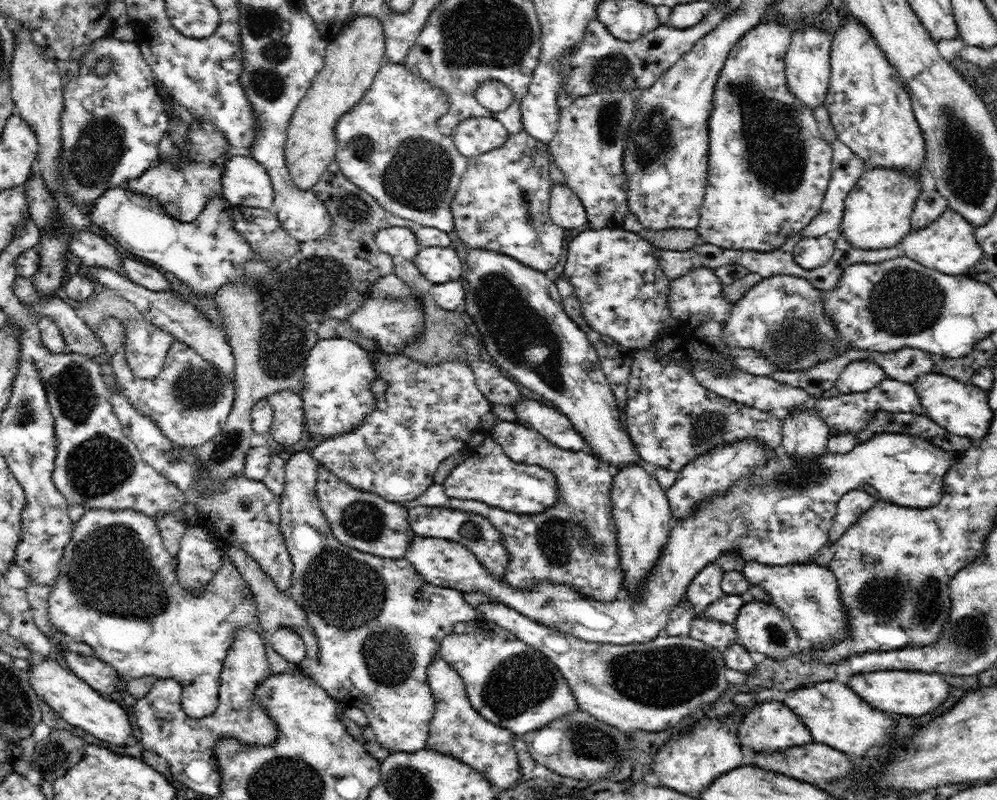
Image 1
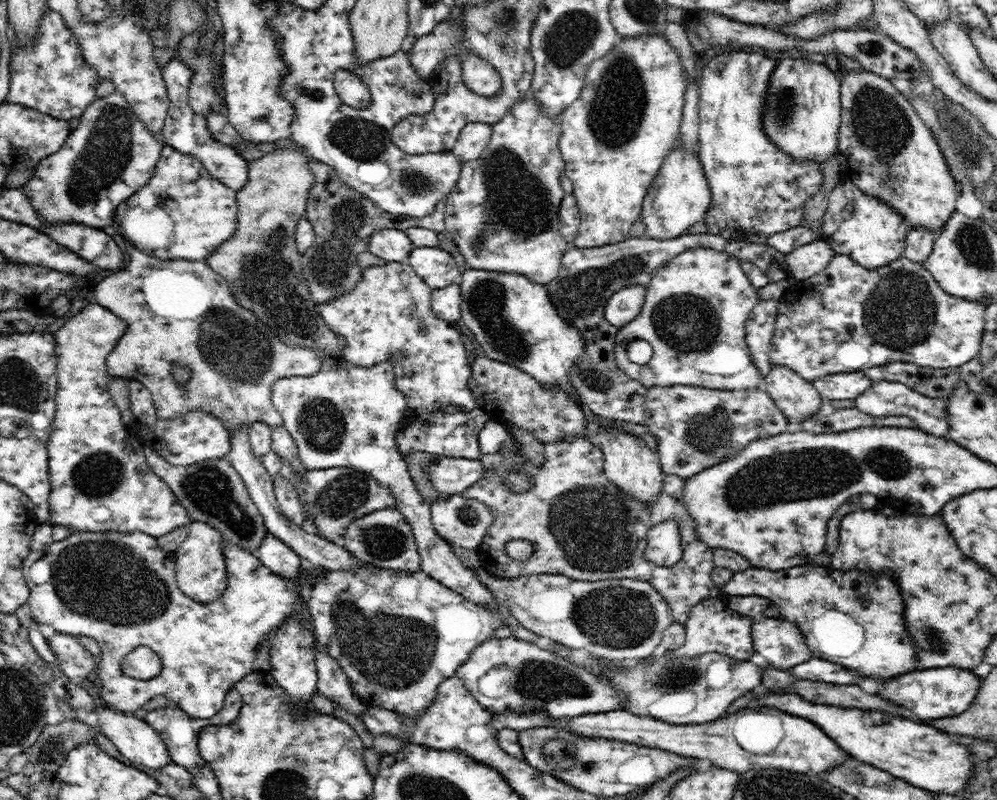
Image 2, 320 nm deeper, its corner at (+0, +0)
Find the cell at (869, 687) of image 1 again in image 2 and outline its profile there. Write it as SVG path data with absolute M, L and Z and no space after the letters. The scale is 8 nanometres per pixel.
M933 668L930 669L916 669L910 674L906 674L908 678L908 684L914 682L918 686L918 694L916 698L912 696L910 700L900 700L900 688L904 686L904 678L890 678L886 682L882 682L882 686L876 695L882 696L888 702L894 702L898 706L904 706L908 710L912 710L914 714L918 714L919 720L928 720L928 718L946 718L946 716L958 716L962 714L964 710L970 708L970 704L974 702L976 694L978 694L978 688L981 686L981 678L978 680L976 674L972 674L970 669L964 670L964 668Z

